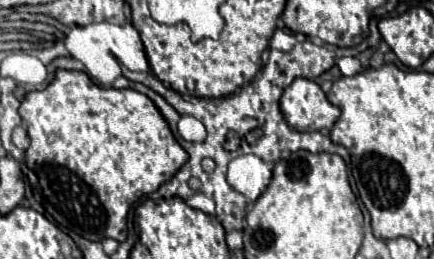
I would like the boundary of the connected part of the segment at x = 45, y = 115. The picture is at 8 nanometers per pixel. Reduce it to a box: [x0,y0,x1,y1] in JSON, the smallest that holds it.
[20,70,188,242]

